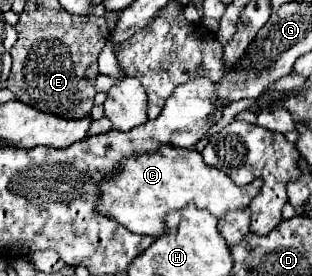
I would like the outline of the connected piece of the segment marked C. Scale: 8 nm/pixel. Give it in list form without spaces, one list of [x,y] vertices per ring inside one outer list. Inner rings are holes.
[[[162,145],[162,149],[158,149],[156,153],[124,159],[120,169],[106,177],[98,213],[116,219],[132,233],[160,237],[162,233],[166,233],[164,217],[170,211],[178,211],[184,209],[188,203],[196,203],[218,217],[228,211],[246,209],[260,189],[262,179],[252,181],[248,189],[246,185],[234,185],[234,181],[230,181],[226,173],[214,169],[212,165],[206,165],[198,151]]]

